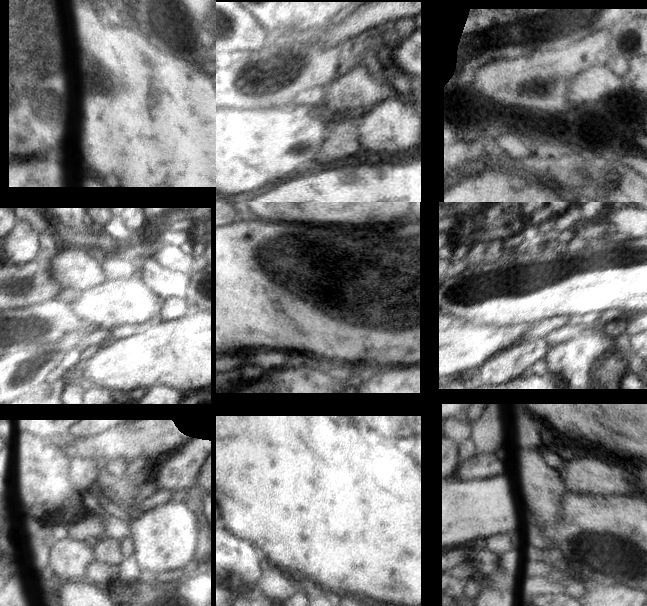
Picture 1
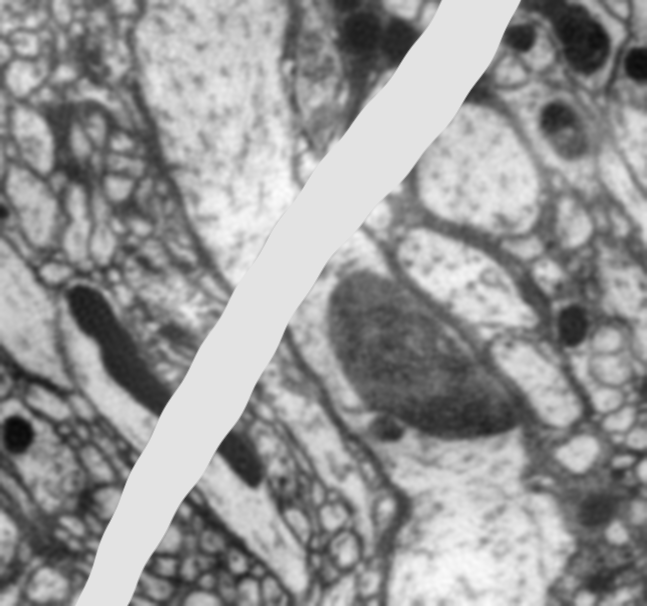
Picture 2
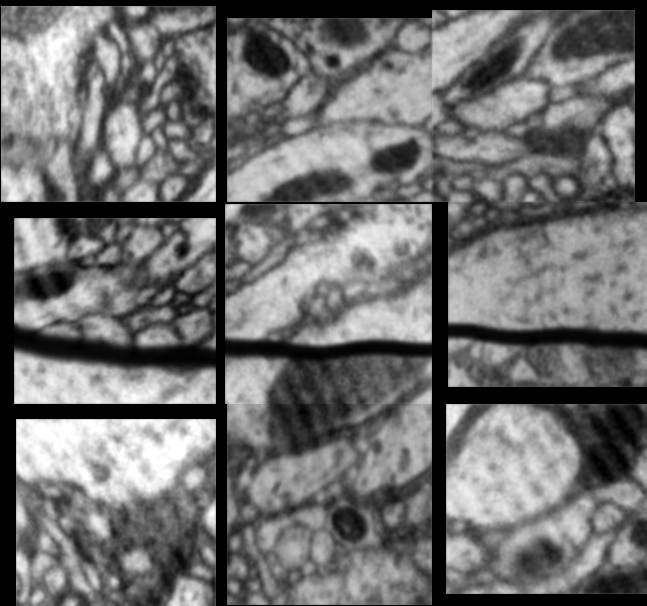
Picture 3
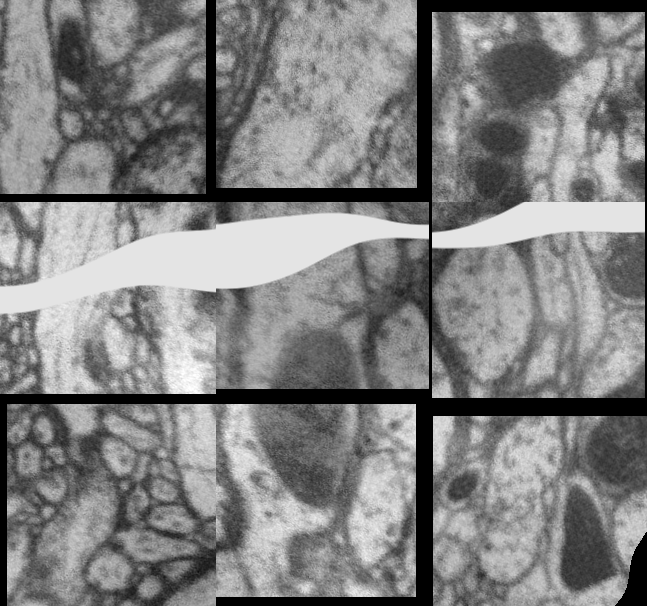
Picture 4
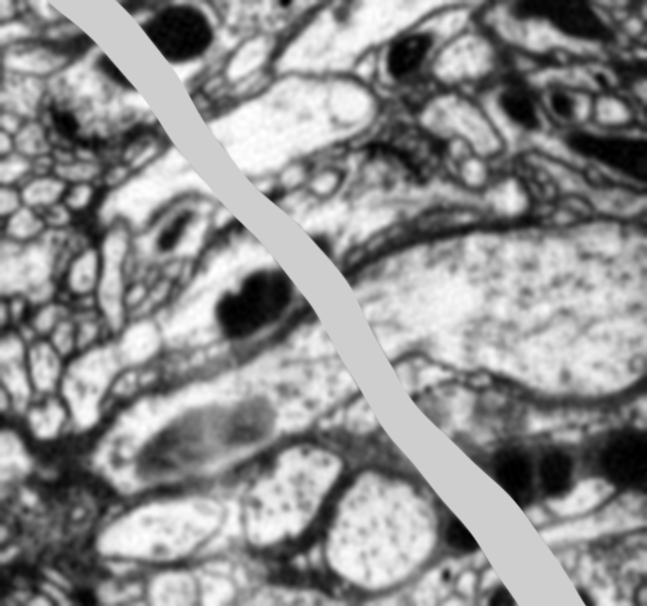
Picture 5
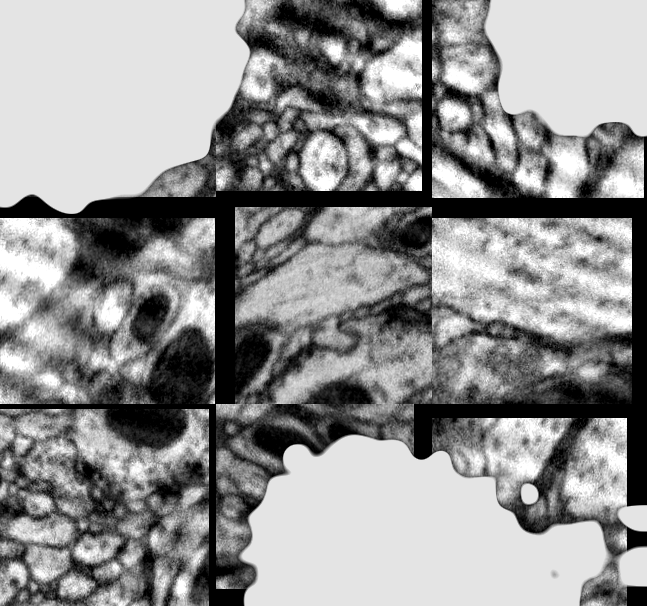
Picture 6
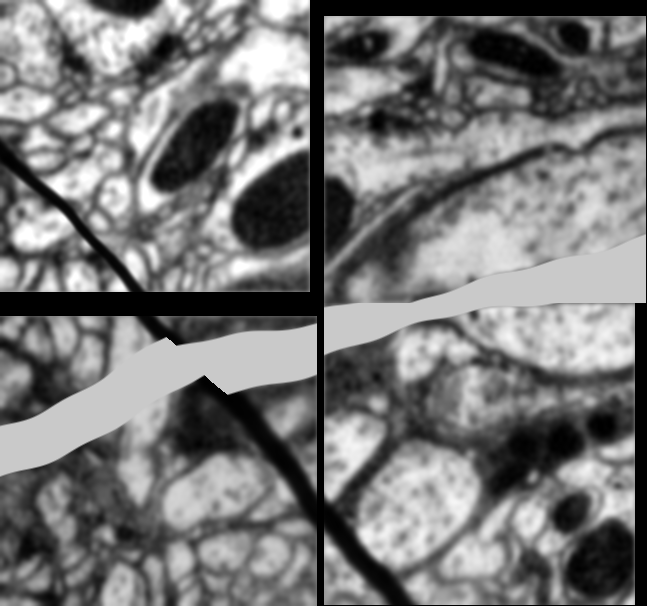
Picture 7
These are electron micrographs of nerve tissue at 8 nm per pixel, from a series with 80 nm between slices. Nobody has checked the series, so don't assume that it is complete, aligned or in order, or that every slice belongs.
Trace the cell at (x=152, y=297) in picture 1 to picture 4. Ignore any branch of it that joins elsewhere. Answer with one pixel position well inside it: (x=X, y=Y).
(x=115, y=14)

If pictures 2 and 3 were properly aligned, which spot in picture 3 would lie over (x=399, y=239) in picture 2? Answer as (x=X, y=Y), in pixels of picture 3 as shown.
(x=472, y=370)

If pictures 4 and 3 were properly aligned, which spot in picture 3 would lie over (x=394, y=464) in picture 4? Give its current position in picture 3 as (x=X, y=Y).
(x=338, y=466)

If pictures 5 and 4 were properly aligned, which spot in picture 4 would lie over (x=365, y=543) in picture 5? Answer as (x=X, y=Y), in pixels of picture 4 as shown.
(x=488, y=334)

